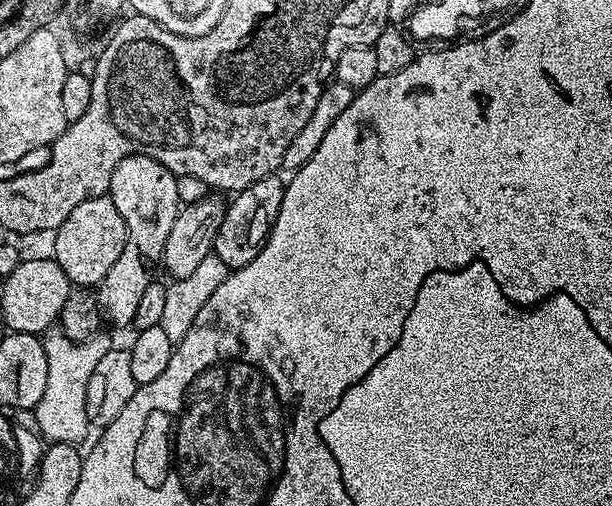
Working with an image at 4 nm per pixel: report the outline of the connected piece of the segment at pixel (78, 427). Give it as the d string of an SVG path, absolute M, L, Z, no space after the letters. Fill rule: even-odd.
M59 329L50 330L43 342L47 353L47 389L43 389L43 397L39 397L39 405L35 408L40 438L49 443L81 445L91 434L87 421L87 381L91 381L91 373L95 373L95 365L99 365L103 353L110 351L111 343L105 333L76 343Z

